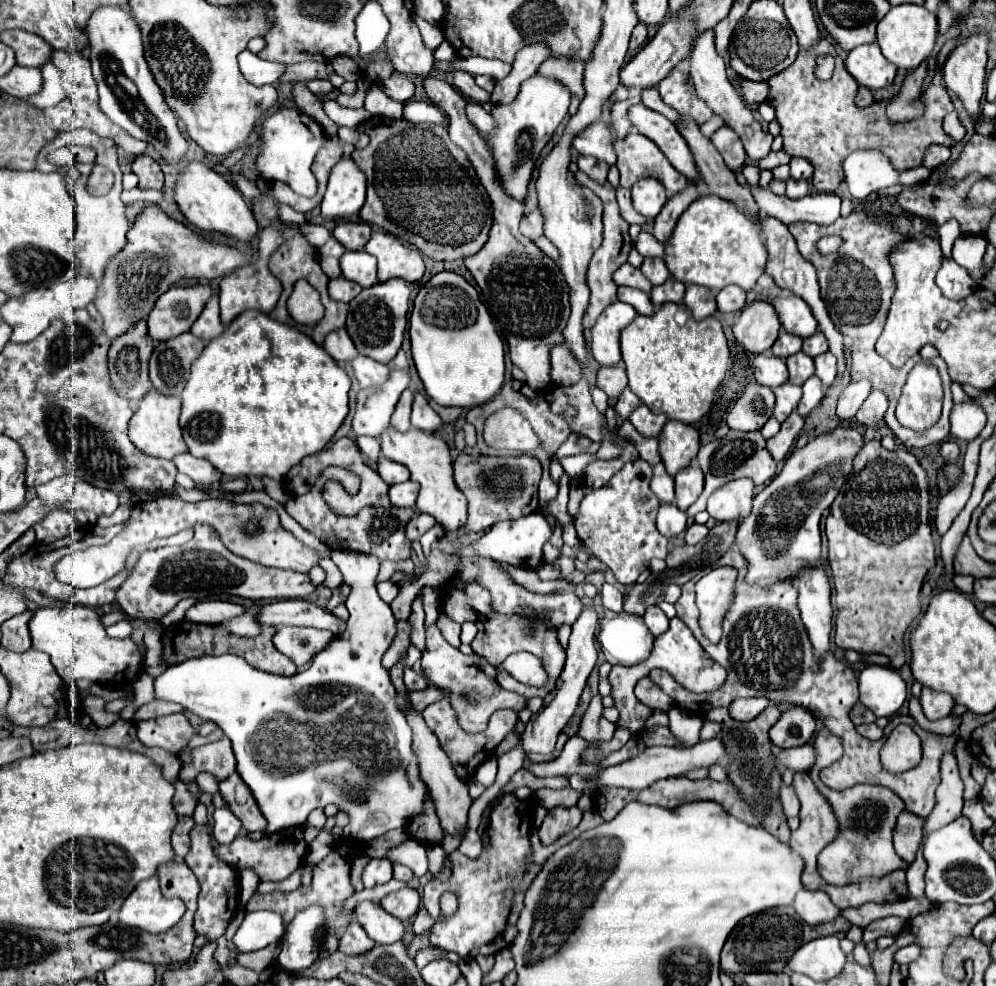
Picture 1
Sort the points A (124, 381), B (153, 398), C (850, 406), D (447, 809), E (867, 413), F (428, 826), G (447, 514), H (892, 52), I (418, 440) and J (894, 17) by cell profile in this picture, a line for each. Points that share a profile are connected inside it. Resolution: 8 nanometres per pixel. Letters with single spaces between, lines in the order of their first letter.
A
B
C
D
E
F
G I
H J

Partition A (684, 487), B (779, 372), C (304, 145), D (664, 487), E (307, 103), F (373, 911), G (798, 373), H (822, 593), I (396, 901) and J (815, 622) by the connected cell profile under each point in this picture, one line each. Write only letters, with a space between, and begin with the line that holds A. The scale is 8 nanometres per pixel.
A
B
C
D
E
F
G
H J
I

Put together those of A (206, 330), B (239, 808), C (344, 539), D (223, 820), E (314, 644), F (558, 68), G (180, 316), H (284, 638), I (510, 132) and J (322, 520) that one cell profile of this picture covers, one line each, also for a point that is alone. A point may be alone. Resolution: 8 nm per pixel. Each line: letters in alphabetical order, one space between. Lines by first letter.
A
B
C J
D
E H
F
G
I

